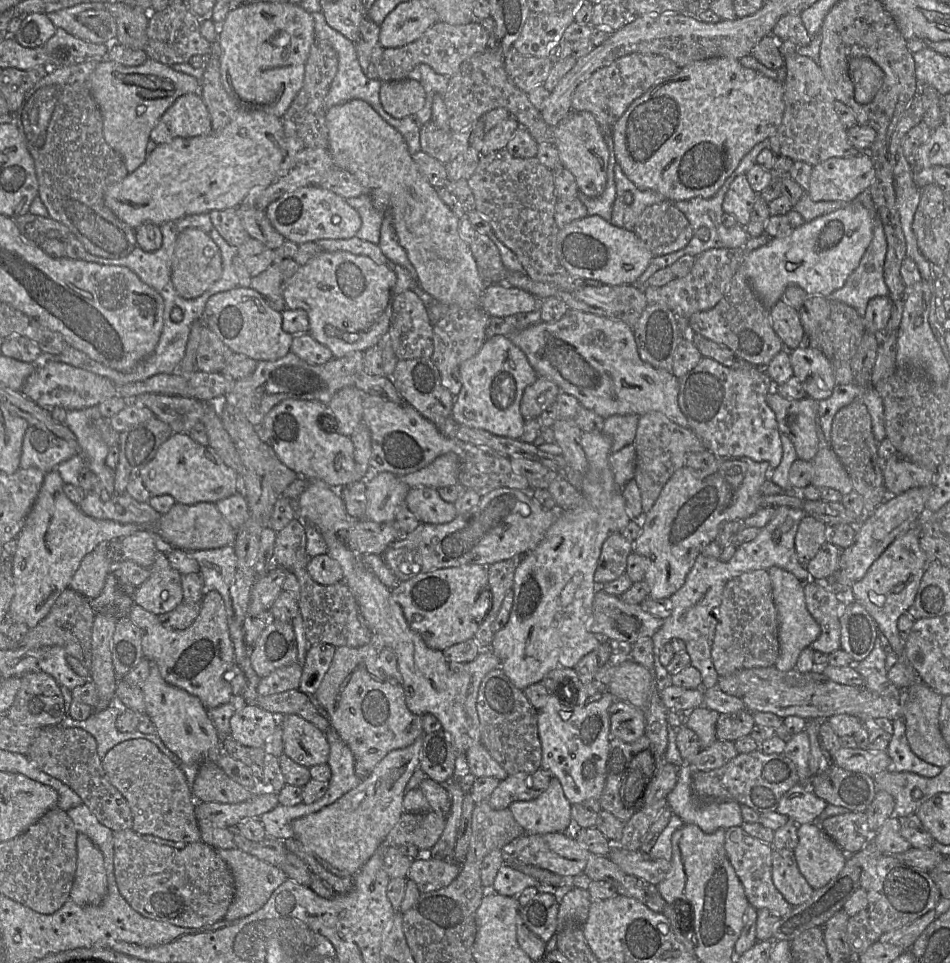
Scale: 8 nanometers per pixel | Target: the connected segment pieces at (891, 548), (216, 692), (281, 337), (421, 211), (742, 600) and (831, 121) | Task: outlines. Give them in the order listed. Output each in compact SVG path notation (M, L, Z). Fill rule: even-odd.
M919 526L899 535L873 562L864 577L850 588L855 601L872 616L879 631L889 640L898 660L906 666L910 666L911 663L905 655L905 641L900 637L897 622L913 605L920 581L930 562L920 546L921 535L922 530Z
M205 589L200 600L201 608L198 617L188 628L172 630L164 627L158 615L153 614L137 604L133 604L127 617L141 630L142 651L145 658L156 664L162 678L170 685L186 690L200 699L206 709L217 707L231 701L234 697L232 687L224 679L224 674L237 667L235 649L230 637L226 604L221 595Z
M251 287L235 289L212 295L206 304L206 324L234 353L257 361L274 361L291 351L293 336L282 328L281 312L272 309L264 297Z
M359 99L331 107L326 111L325 121L328 130L327 150L335 166L354 175L368 195L378 204L384 204L386 213L392 215L399 243L416 271L419 287L437 302L463 309L480 308L484 289L491 284L482 280L468 244L460 237L460 218L440 199L437 189L419 172L402 135L369 104Z
M754 570L729 580L717 609L711 657L717 674L732 675L742 669L771 667L779 656L777 611L772 582L766 570Z
M800 54L784 55L784 58L787 73L783 85L785 109L781 124L768 138L771 151L811 166L832 157L852 157L866 152L849 142L847 128L835 110L835 96L819 63Z

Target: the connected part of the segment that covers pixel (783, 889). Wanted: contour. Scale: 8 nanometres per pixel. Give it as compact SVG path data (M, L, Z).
M793 850L772 851L772 879L775 887L792 906L806 902L814 892L801 874Z

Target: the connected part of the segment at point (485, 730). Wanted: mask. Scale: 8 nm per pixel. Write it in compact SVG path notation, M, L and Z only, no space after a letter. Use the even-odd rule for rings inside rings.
M500 668L488 672L481 681L476 709L481 743L508 776L533 773L541 769L542 748L538 734L538 711L531 705L524 690L517 688Z

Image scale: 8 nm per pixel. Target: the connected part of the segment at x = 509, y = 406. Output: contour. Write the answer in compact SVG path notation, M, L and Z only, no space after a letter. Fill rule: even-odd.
M494 335L483 343L481 349L459 366L461 390L455 396L451 417L459 424L482 429L492 434L511 439L520 439L525 419L520 412L520 403L527 386L533 384L539 375L529 363L526 355L505 335Z

